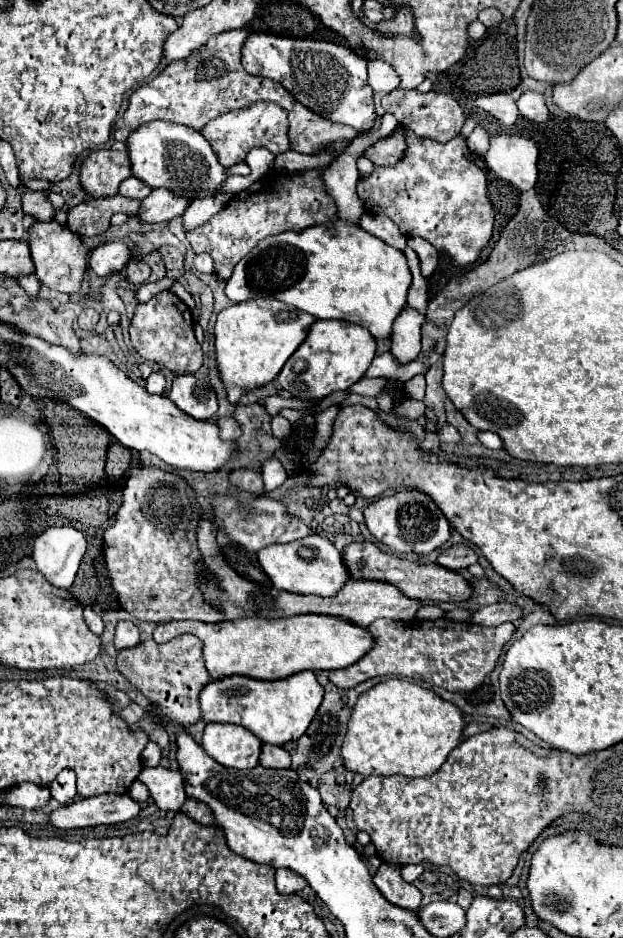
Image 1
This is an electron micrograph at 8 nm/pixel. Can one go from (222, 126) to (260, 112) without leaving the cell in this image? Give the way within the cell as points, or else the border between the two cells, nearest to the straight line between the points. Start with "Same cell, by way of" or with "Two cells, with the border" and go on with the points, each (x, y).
Same cell, by way of (241, 122)

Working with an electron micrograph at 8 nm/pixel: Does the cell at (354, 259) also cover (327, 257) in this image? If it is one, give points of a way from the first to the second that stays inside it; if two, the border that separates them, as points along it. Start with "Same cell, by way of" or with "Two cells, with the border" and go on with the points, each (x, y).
Same cell, by way of (343, 261)

